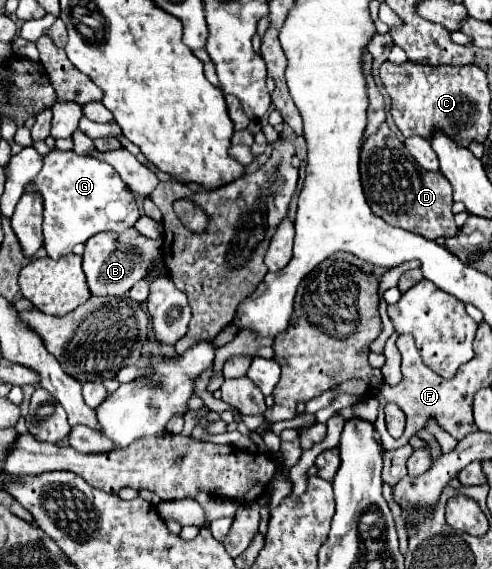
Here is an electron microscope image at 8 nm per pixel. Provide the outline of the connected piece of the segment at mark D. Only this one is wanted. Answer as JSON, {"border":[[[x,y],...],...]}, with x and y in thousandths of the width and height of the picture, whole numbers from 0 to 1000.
{"border":[[[776,218],[764,236],[748,239],[732,274],[736,327],[760,380],[785,387],[797,397],[854,411],[870,422],[919,418],[931,401],[919,376],[919,327],[902,316],[898,302],[862,299],[801,239],[789,218]]]}

